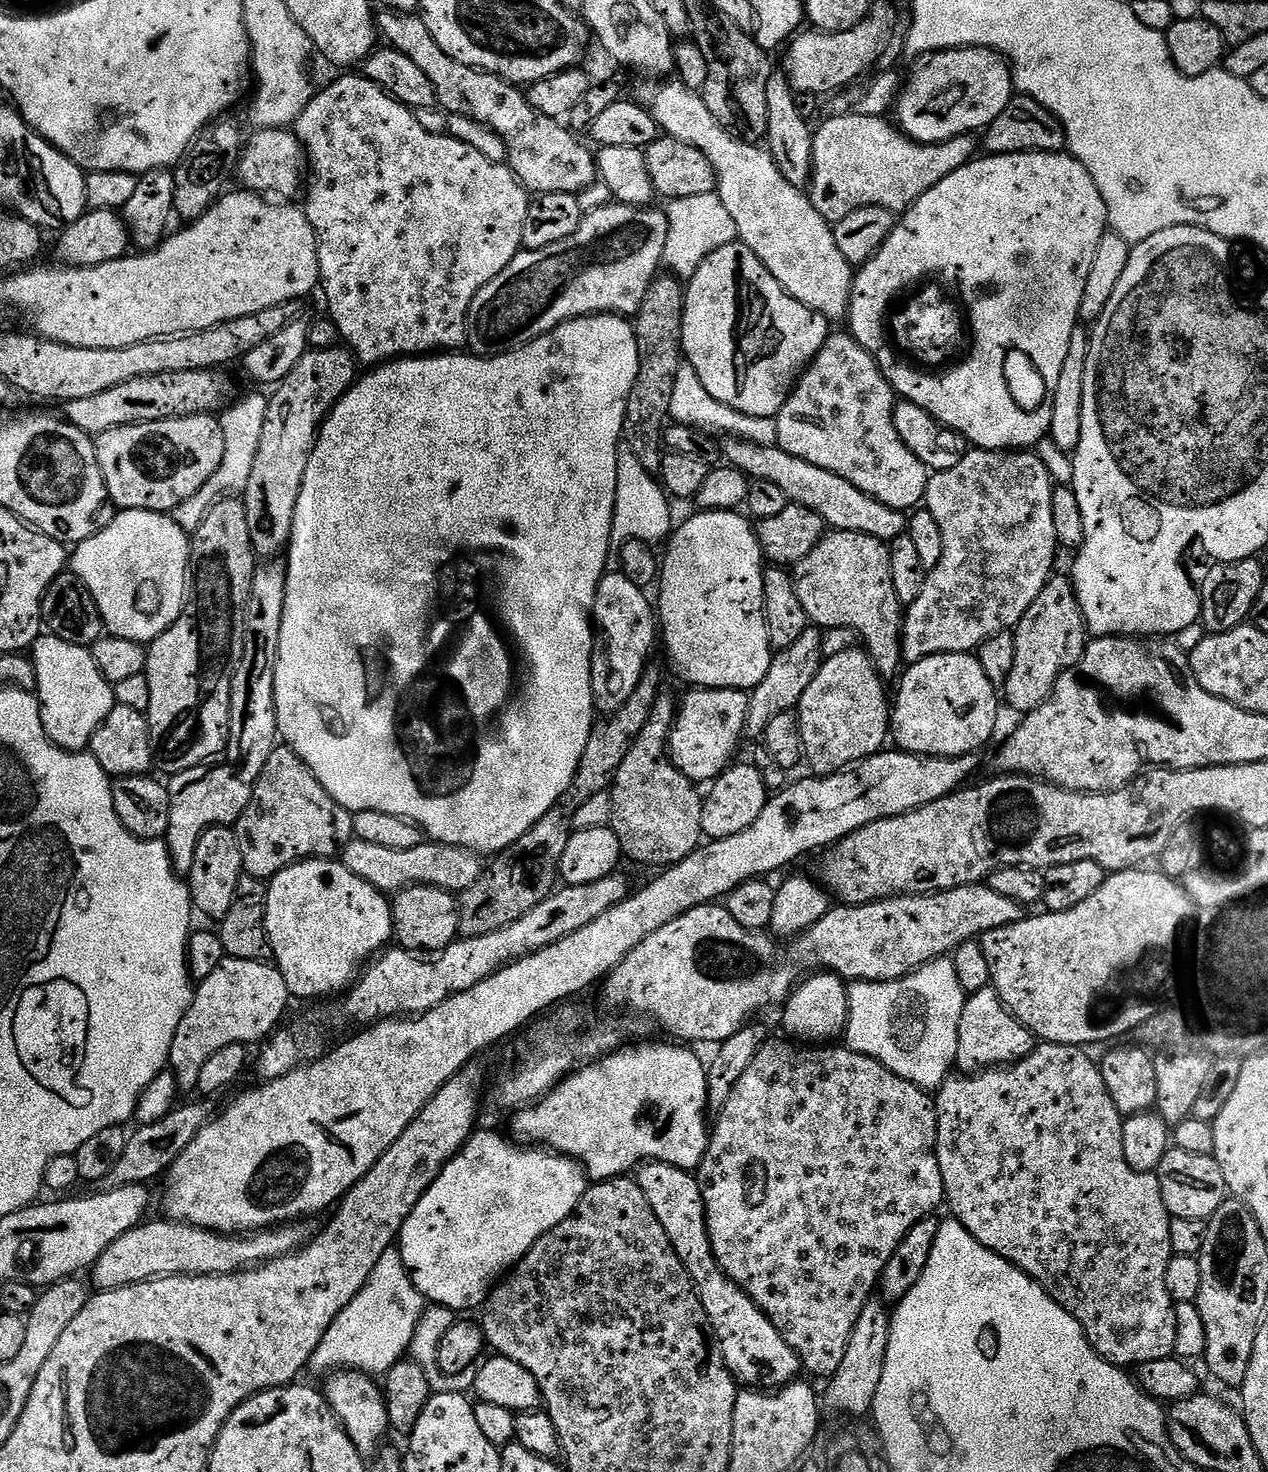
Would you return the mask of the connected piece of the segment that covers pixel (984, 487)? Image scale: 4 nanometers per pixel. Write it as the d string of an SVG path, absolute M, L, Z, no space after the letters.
M972 448L966 454L966 458L962 458L962 462L958 462L958 466L953 466L950 470L932 472L929 475L928 489L924 495L923 503L930 510L930 514L934 514L934 519L938 522L938 530L942 530L942 546L944 549L942 550L942 559L938 561L938 566L925 575L922 594L918 594L918 598L914 598L914 602L907 605L902 616L900 647L903 659L909 665L917 663L920 659L930 658L931 655L944 655L947 652L975 653L994 634L1015 629L1026 614L1026 610L1030 610L1034 598L1038 598L1038 594L1042 594L1046 582L1052 579L1054 575L1052 567L1056 564L1056 552L1058 553L1056 535L1054 534L1054 514L1050 510L1054 481L1052 481L1051 474L1048 473L1047 466L1035 456L1036 454L1032 450L995 452L985 448Z

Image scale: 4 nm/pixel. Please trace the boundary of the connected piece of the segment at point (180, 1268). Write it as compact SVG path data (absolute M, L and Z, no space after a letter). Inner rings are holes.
M159 1218L153 1224L141 1222L136 1228L131 1228L118 1242L114 1242L98 1258L98 1262L90 1269L91 1283L97 1289L107 1290L110 1288L125 1288L131 1284L141 1284L147 1280L159 1280L165 1276L229 1276L231 1272L239 1272L249 1266L264 1264L279 1256L285 1256L304 1247L310 1239L307 1223L289 1222L274 1228L257 1230L247 1234L225 1234L212 1232L208 1228L199 1228L193 1224L177 1224L176 1221L167 1218Z

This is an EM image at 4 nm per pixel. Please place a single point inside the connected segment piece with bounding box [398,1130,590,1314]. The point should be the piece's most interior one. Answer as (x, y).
(488, 1206)

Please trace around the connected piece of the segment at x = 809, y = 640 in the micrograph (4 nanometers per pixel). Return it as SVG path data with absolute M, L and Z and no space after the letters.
M809 626L802 634L802 638L796 639L794 646L781 648L773 655L766 678L762 679L762 682L759 682L756 688L751 690L748 698L748 727L746 732L749 737L763 737L766 726L770 726L771 719L783 712L791 712L799 705L802 694L806 694L810 682L814 682L814 674L818 674L820 665L826 659L824 653L820 651L823 641L821 629Z

